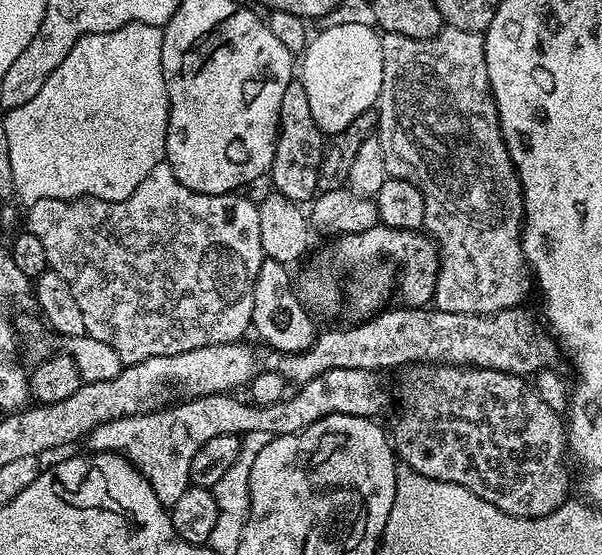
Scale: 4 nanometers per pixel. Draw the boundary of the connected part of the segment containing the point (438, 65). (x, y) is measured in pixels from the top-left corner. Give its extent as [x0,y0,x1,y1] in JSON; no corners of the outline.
[377,26,527,316]

